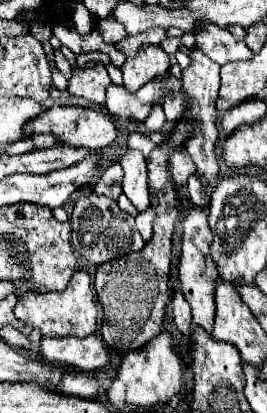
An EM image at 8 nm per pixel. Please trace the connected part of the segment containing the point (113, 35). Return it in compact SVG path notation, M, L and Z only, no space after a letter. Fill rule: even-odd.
M108 18L98 20L98 22L96 22L96 28L102 32L104 42L108 42L108 44L118 44L118 42L126 36L124 28L118 26L118 22L112 22L112 20L108 20Z

